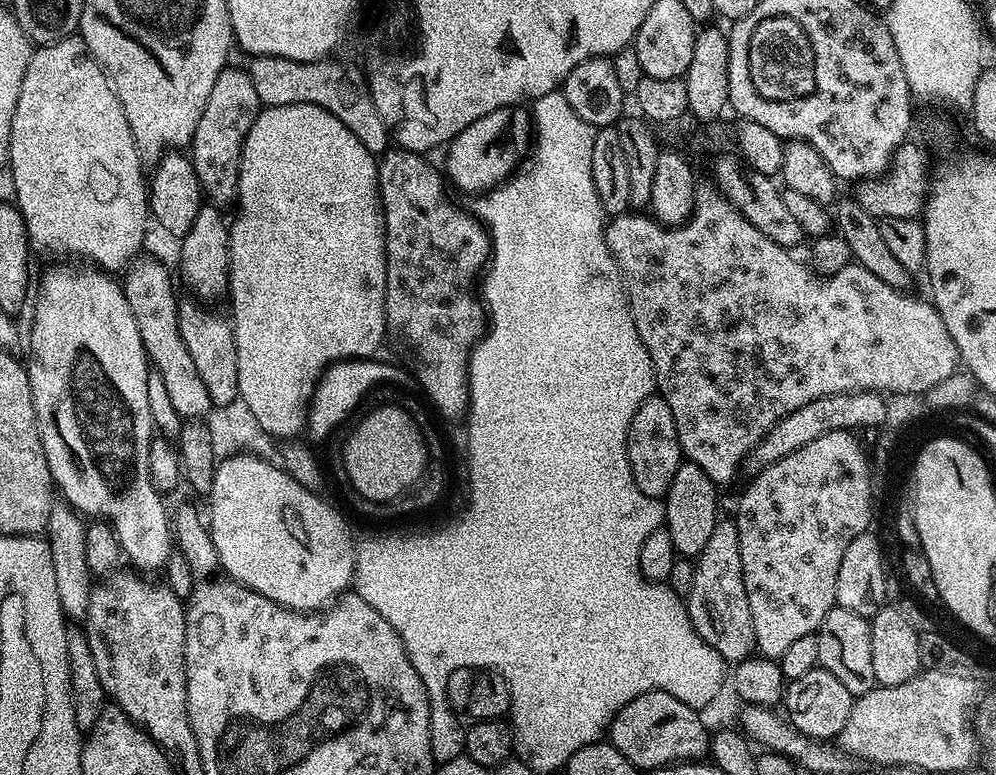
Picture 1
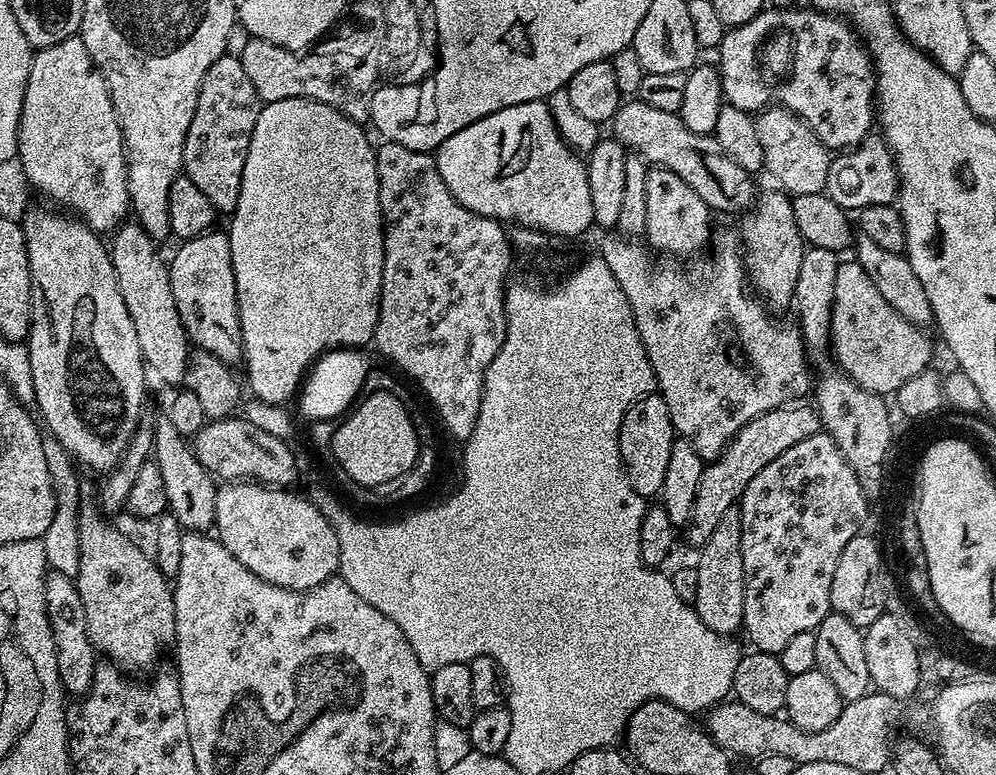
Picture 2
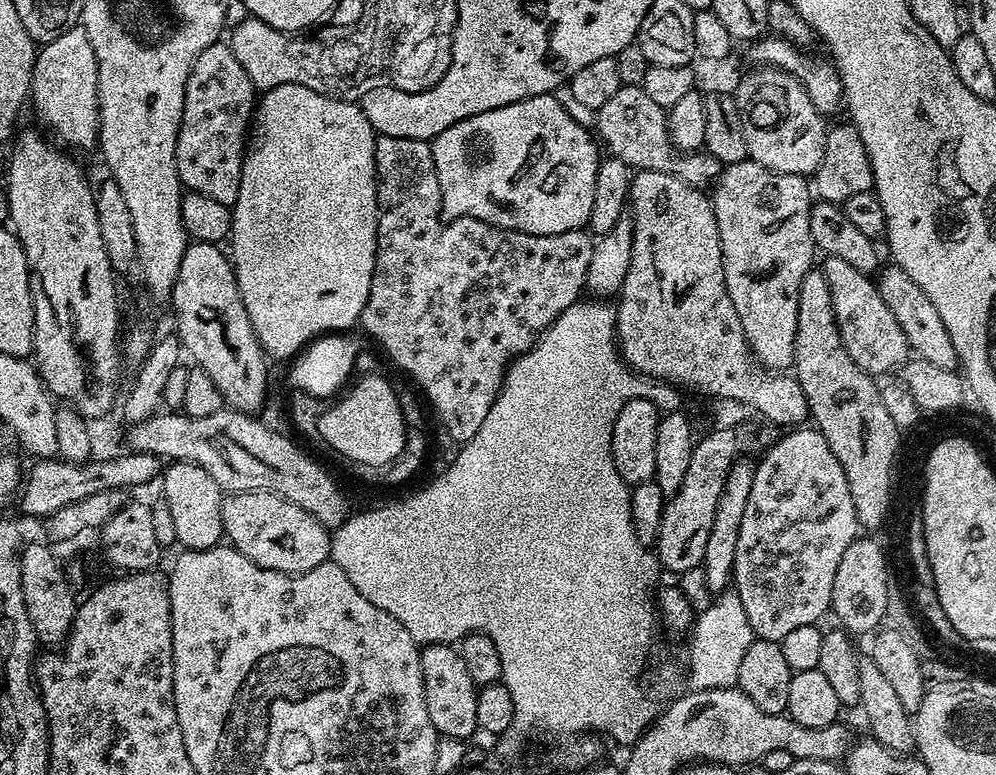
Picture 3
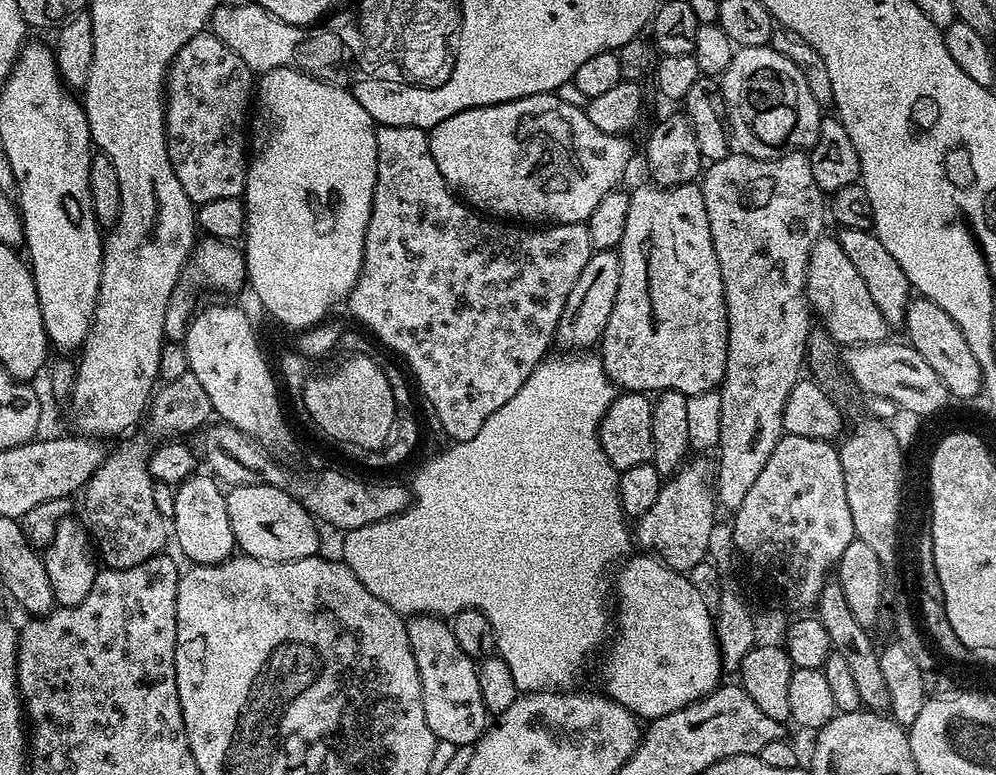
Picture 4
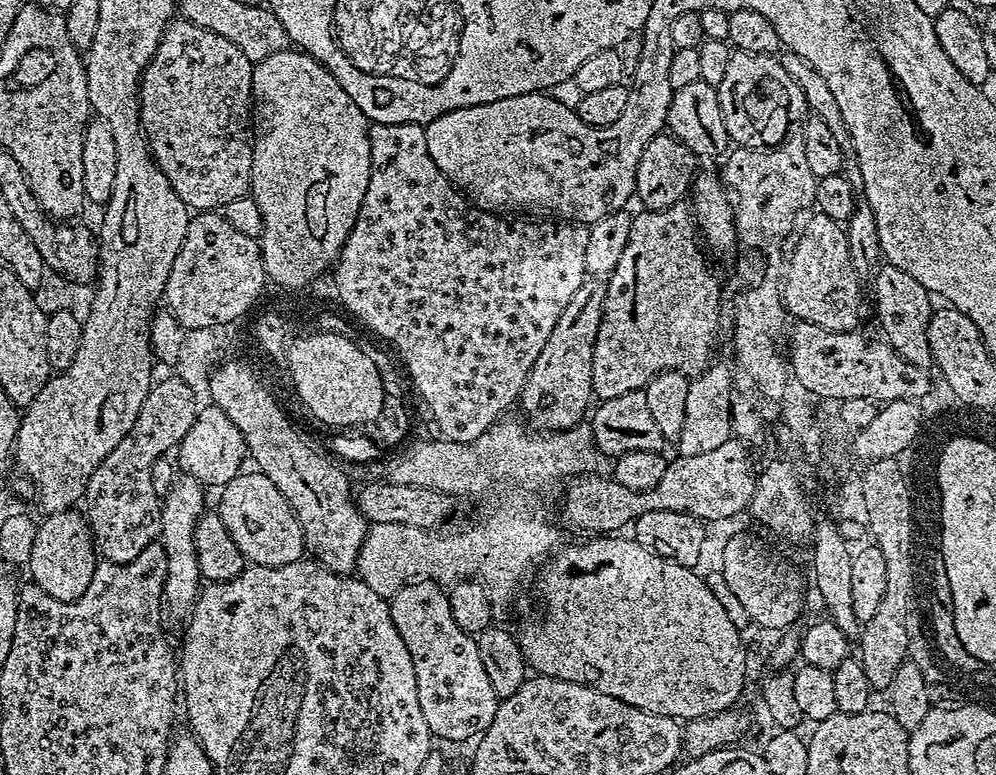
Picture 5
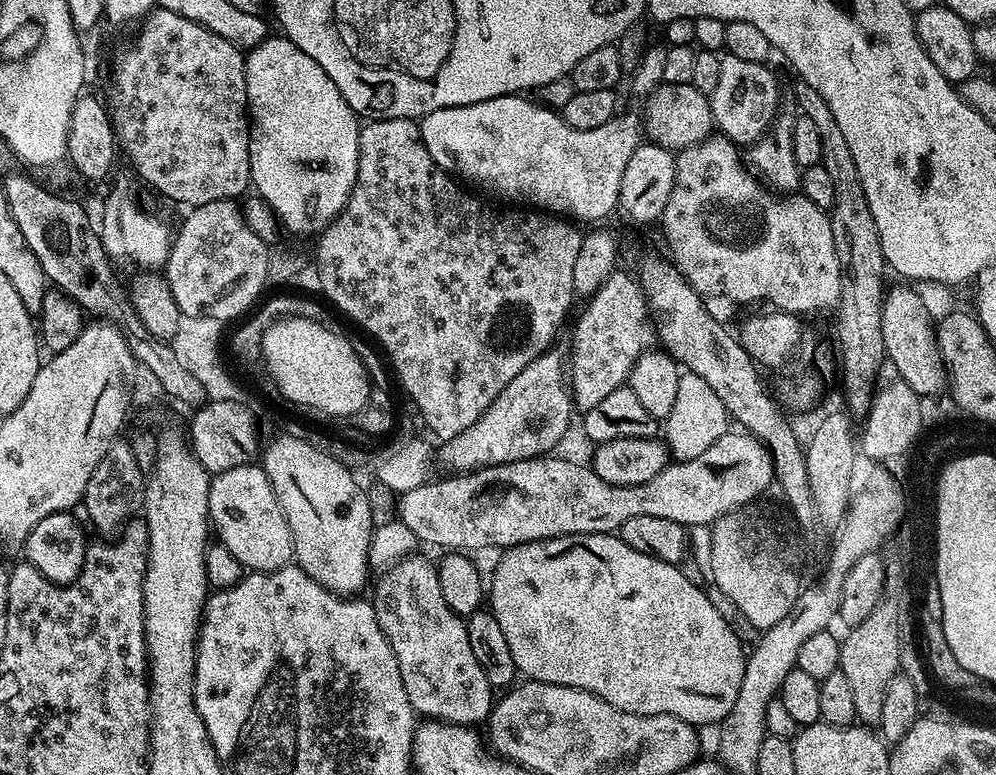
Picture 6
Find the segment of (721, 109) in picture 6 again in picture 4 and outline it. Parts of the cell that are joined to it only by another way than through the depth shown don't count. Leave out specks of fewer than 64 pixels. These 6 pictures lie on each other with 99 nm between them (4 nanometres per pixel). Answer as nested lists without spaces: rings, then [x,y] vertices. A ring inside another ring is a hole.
[[[771,46],[737,47],[730,66],[719,77],[718,96],[722,104],[724,99],[731,139],[745,156],[775,160],[789,152],[810,150],[818,142],[822,105],[816,101],[804,71]]]

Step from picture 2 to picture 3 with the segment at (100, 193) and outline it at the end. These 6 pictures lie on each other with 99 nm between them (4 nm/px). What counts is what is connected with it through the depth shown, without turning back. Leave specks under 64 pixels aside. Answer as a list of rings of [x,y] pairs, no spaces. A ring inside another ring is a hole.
[[[77,26],[66,30],[66,34],[58,34],[58,38],[37,51],[36,64],[32,67],[30,104],[36,107],[37,118],[61,145],[69,144],[64,145],[69,149],[97,147],[100,135],[98,62],[84,27]]]

